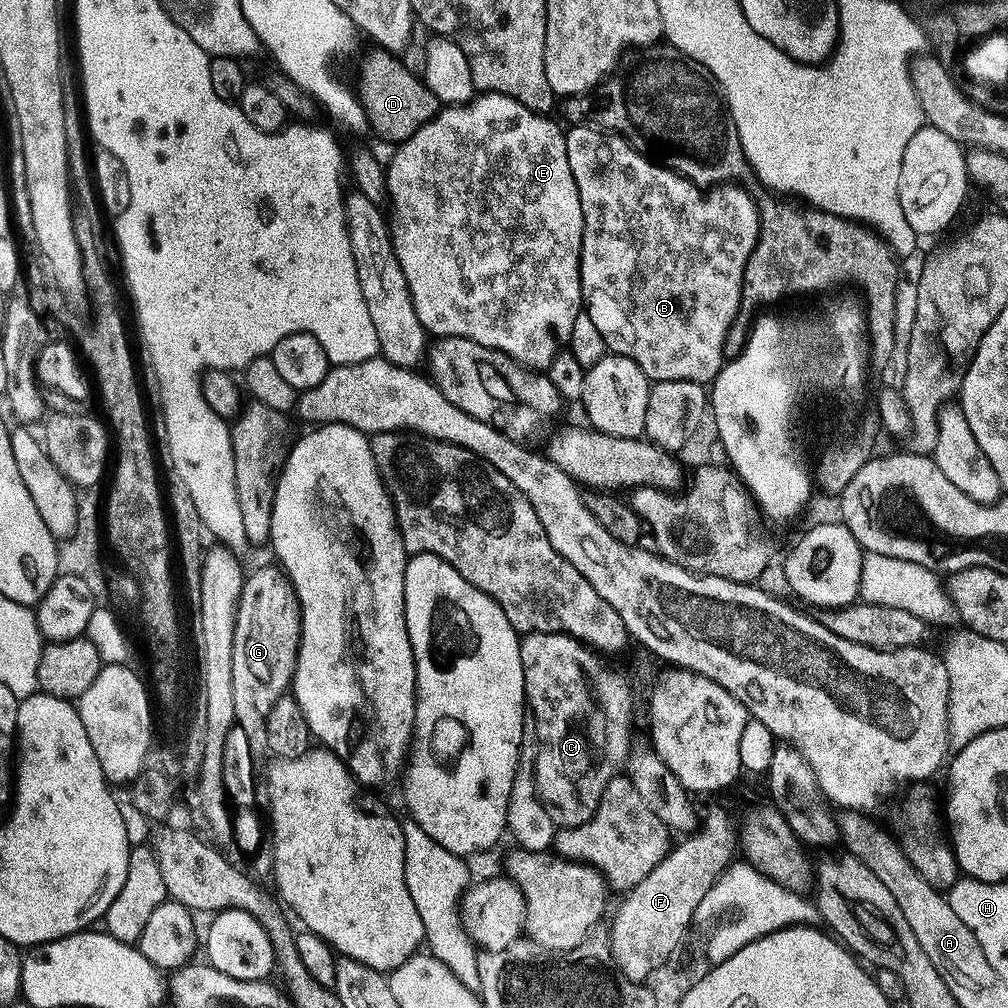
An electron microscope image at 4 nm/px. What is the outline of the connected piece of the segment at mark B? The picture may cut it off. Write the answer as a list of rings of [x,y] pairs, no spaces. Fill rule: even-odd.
[[[595,126],[576,128],[567,133],[570,170],[574,170],[574,182],[578,182],[578,194],[582,198],[584,215],[584,241],[582,242],[582,290],[586,315],[602,334],[609,353],[625,356],[635,362],[648,379],[662,382],[694,382],[711,386],[720,376],[726,363],[724,347],[728,344],[728,331],[744,304],[744,275],[746,266],[760,241],[760,206],[744,186],[717,186],[711,190],[691,184],[684,176],[671,172],[663,163],[636,152],[621,136],[611,135]]]

